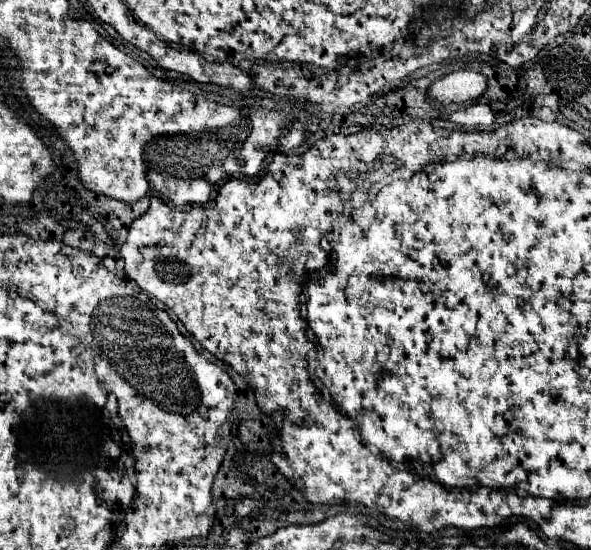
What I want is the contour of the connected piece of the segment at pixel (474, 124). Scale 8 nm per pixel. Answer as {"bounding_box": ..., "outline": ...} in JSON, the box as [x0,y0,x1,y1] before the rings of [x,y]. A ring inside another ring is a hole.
{"bounding_box":[448,103,496,129],"outline":[[[474,103],[466,109],[450,113],[448,121],[456,123],[460,127],[466,127],[466,129],[478,129],[478,127],[490,127],[496,121],[496,117],[488,103]]]}

